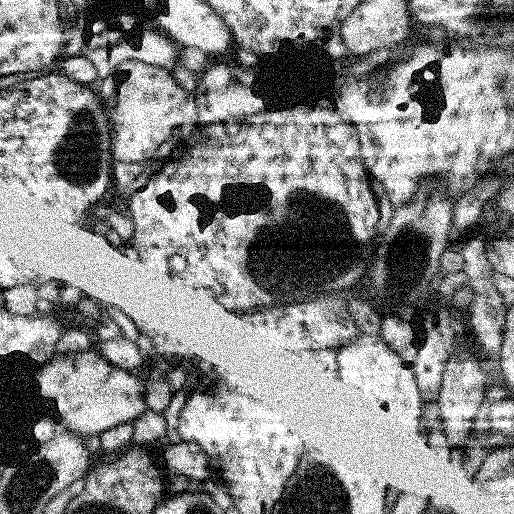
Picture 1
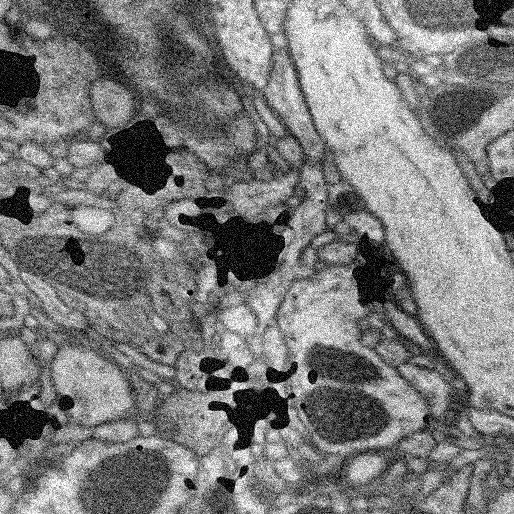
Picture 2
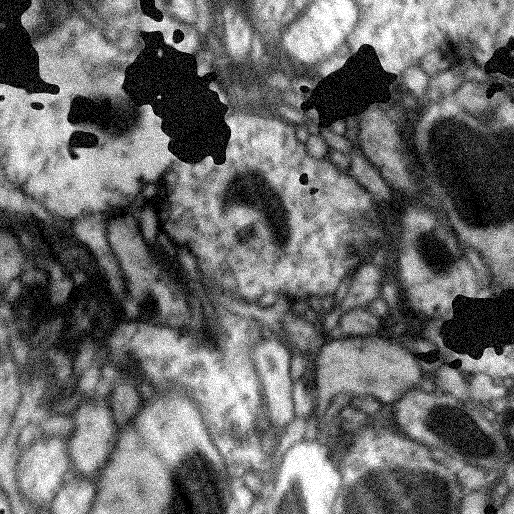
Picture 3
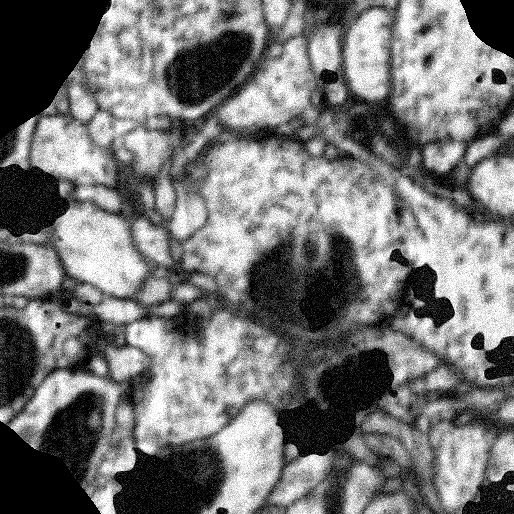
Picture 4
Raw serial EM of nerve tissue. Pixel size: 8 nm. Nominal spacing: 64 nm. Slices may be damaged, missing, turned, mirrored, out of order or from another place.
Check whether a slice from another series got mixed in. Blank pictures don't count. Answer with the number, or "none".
2

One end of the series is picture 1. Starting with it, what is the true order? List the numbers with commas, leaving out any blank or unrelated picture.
1, 4, 3

